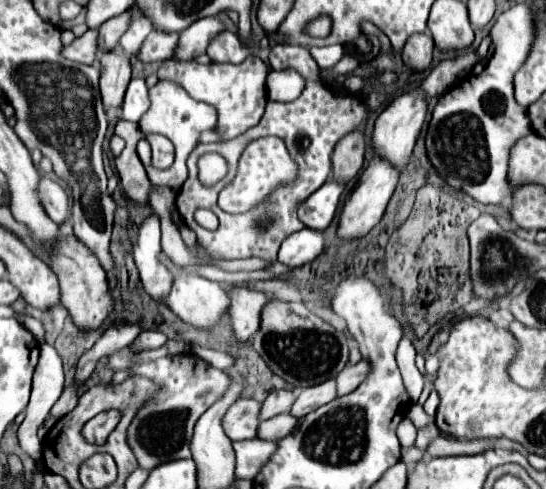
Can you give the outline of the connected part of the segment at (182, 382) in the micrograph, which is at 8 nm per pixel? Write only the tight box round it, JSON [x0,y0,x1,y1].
[109,348,229,470]

